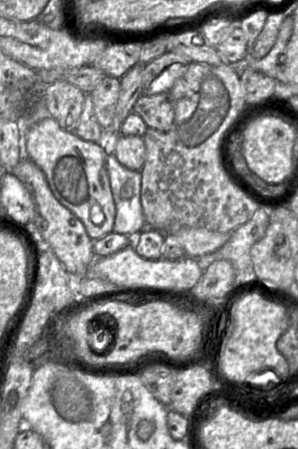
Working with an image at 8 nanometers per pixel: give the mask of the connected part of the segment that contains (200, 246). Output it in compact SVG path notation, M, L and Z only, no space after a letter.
M181 228L177 232L169 232L163 234L175 235L186 252L186 256L199 259L201 256L213 253L220 249L230 238L230 233L220 233L216 231L210 231L204 228Z

